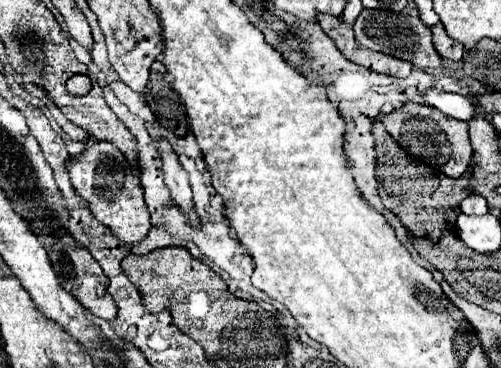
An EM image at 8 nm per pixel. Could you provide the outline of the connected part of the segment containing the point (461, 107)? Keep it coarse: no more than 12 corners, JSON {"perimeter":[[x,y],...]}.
{"perimeter":[[427,88],[423,104],[467,122],[475,106],[467,96]]}

